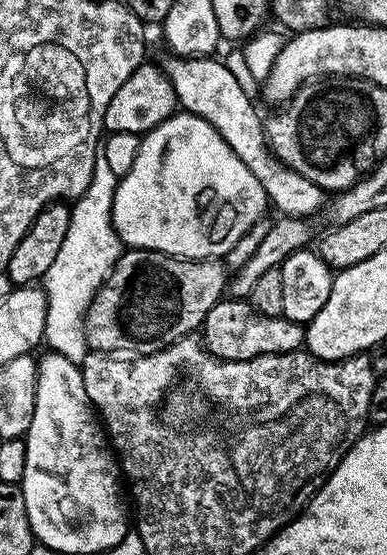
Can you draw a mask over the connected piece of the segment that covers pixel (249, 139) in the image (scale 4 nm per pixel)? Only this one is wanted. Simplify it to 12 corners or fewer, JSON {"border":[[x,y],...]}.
{"border":[[169,56],[180,109],[197,114],[286,218],[326,191],[281,163],[245,86],[216,57]]}

